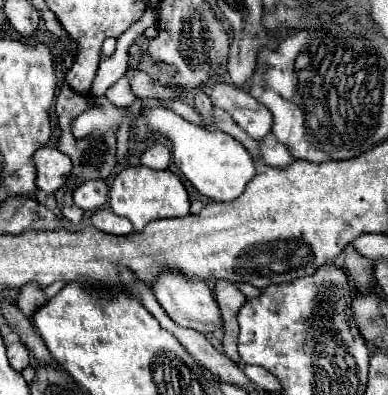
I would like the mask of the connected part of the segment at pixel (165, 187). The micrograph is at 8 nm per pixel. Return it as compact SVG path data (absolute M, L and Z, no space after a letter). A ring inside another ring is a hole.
M129 166L121 170L109 192L111 210L127 218L135 230L143 230L147 222L157 218L179 218L189 214L189 196L177 174L171 170L151 170L147 166Z

